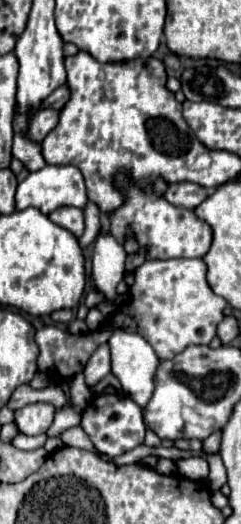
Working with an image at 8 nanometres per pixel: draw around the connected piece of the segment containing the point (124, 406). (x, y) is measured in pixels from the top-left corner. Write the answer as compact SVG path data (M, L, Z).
M117 397L117 399L113 399L113 403L103 405L103 407L87 405L87 409L81 415L81 427L89 435L93 445L109 457L123 455L123 453L135 449L137 445L141 445L145 439L145 425L141 421L141 409L129 397Z

